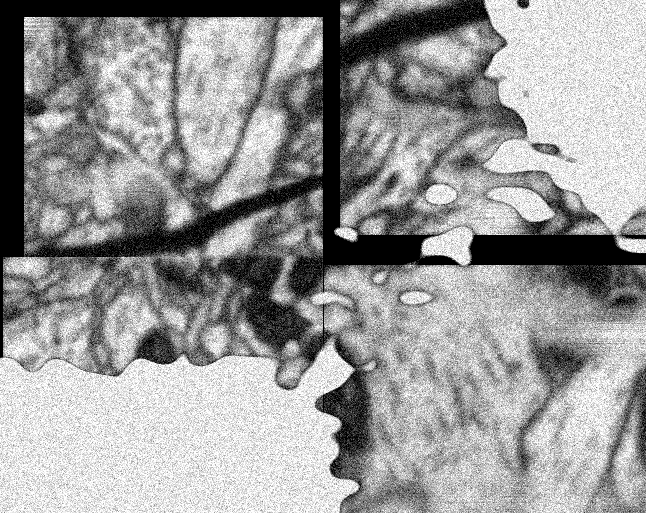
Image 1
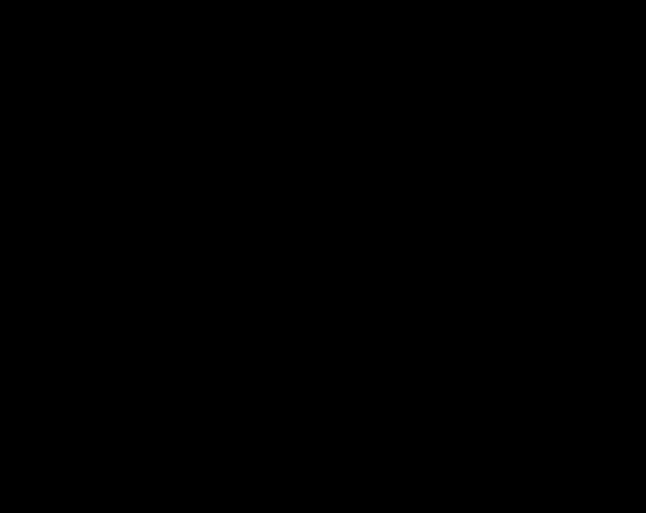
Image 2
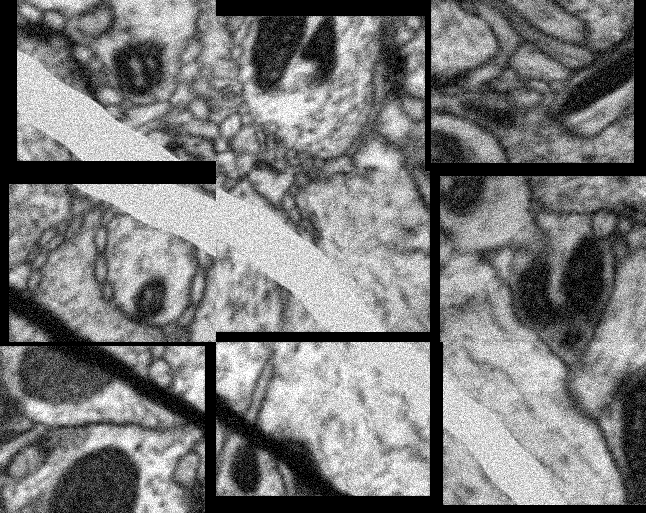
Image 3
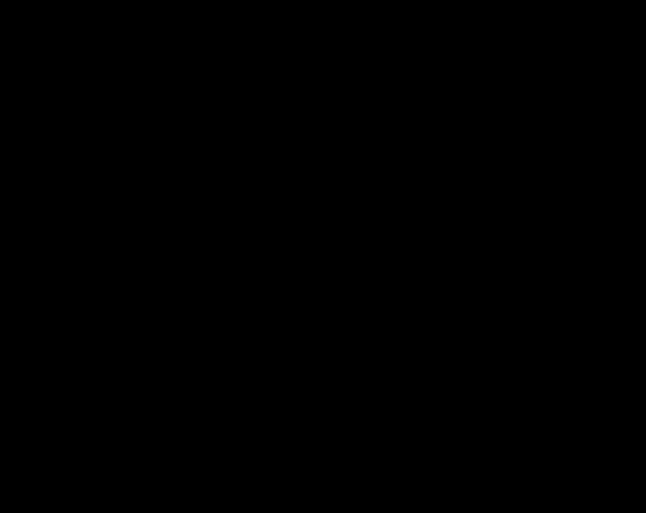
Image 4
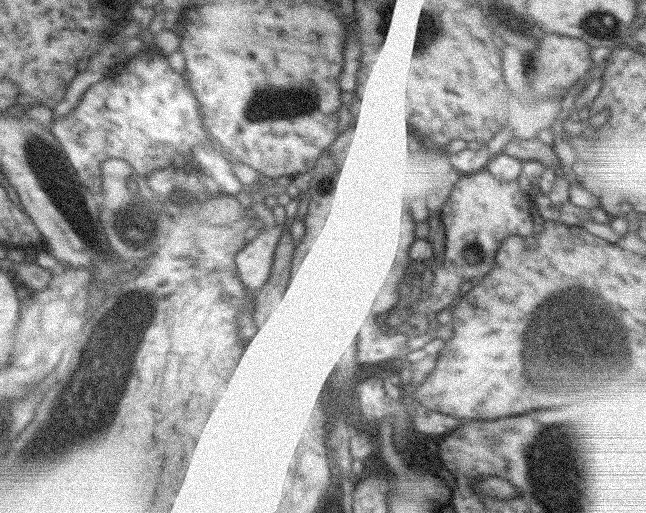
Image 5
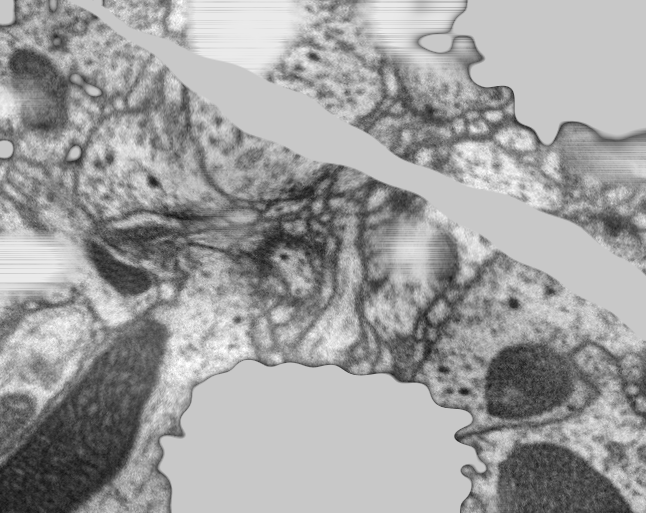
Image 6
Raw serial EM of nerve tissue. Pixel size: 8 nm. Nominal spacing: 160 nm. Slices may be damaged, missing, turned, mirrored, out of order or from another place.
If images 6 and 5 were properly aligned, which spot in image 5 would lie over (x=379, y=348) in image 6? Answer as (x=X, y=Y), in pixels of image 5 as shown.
(x=406, y=343)

